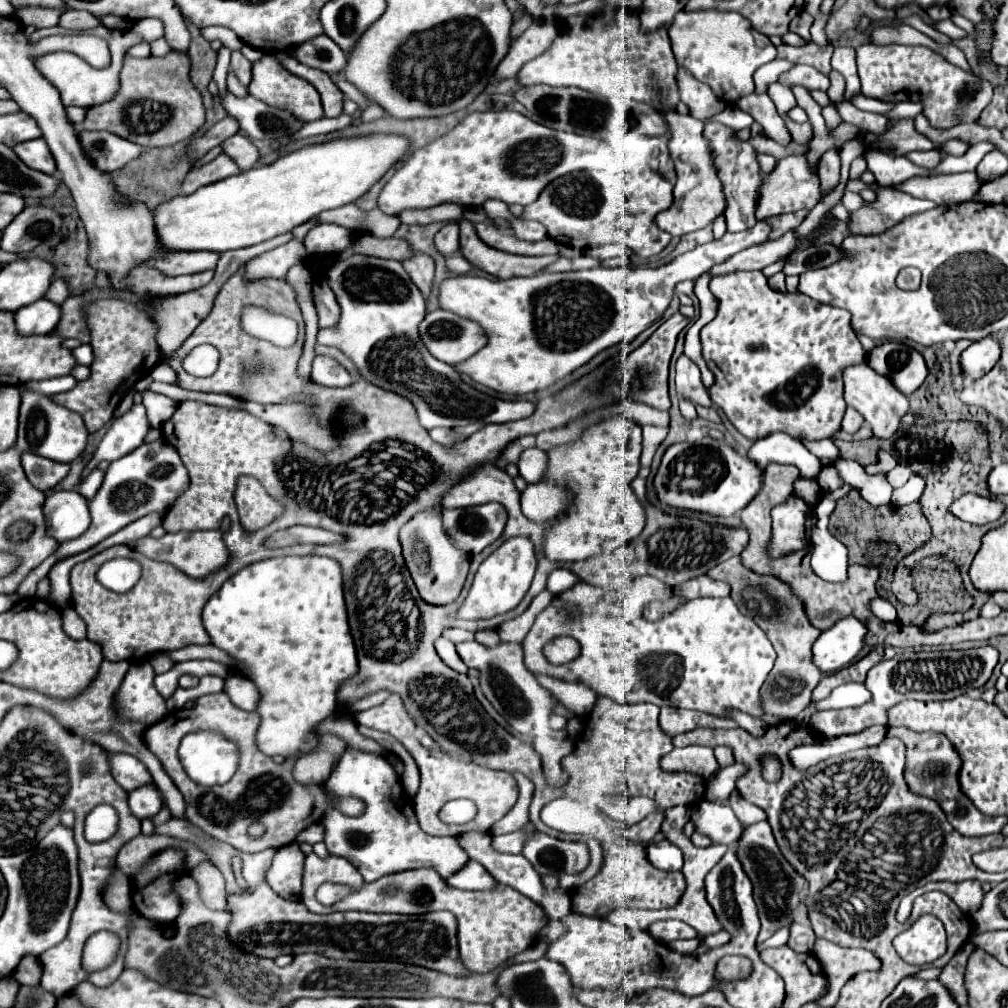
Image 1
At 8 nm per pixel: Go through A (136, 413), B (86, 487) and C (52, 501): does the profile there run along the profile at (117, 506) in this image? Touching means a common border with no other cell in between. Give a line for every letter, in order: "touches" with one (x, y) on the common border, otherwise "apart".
A: touches (127, 453)
B: touches (99, 488)
C: touches (85, 530)

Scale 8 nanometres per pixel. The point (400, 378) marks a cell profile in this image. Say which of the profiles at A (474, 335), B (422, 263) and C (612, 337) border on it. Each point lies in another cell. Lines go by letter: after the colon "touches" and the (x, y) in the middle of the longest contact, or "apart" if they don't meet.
A: touches (427, 347)
B: touches (413, 282)
C: touches (455, 370)

